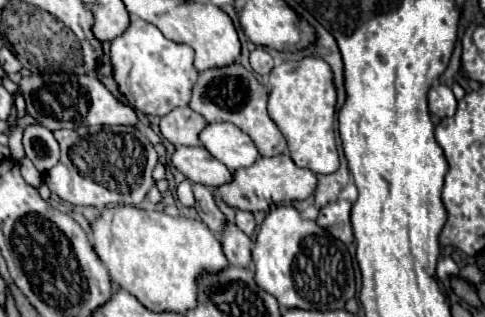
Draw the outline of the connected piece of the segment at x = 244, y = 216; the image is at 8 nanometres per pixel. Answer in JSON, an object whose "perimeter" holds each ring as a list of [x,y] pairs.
{"perimeter":[[[237,210],[237,228],[243,230],[247,236],[253,236],[255,232],[255,218],[251,212],[245,210]]]}

